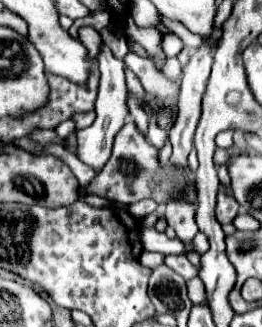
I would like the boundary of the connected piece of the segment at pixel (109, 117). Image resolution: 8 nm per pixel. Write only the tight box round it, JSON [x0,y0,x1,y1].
[76,42,128,174]

